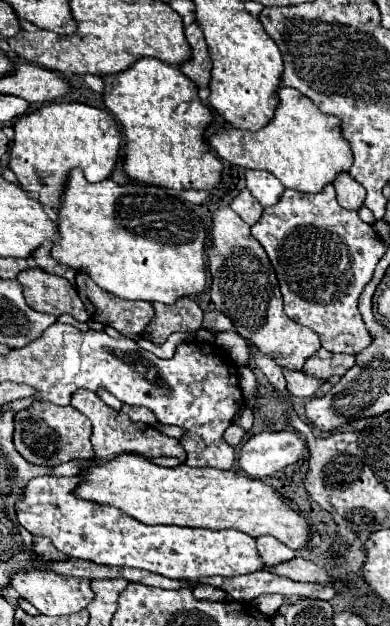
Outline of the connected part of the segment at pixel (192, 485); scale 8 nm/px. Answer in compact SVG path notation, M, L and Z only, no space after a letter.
M120 453L118 457L106 463L84 465L80 475L82 483L76 487L74 495L80 499L88 499L100 505L110 505L120 509L122 513L138 519L146 525L184 525L184 527L204 527L204 529L238 529L250 537L272 535L294 551L308 547L308 523L306 519L294 511L270 485L240 475L236 471L222 471L212 467L188 467L186 463L178 467L160 467L136 453Z

